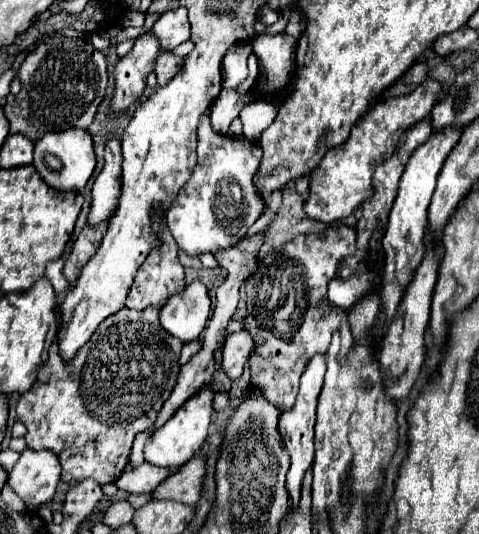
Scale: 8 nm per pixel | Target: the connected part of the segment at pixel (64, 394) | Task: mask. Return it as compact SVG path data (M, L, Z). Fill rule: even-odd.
M123 307L115 315L107 317L97 327L89 343L85 343L71 361L61 359L59 343L55 339L49 347L49 359L39 371L37 383L17 401L17 421L27 427L27 445L31 449L53 451L61 461L65 483L79 483L87 477L99 481L101 485L117 481L129 461L135 435L155 423L159 409L175 387L181 347L183 343L177 337L159 327L155 307L147 307L143 311Z

